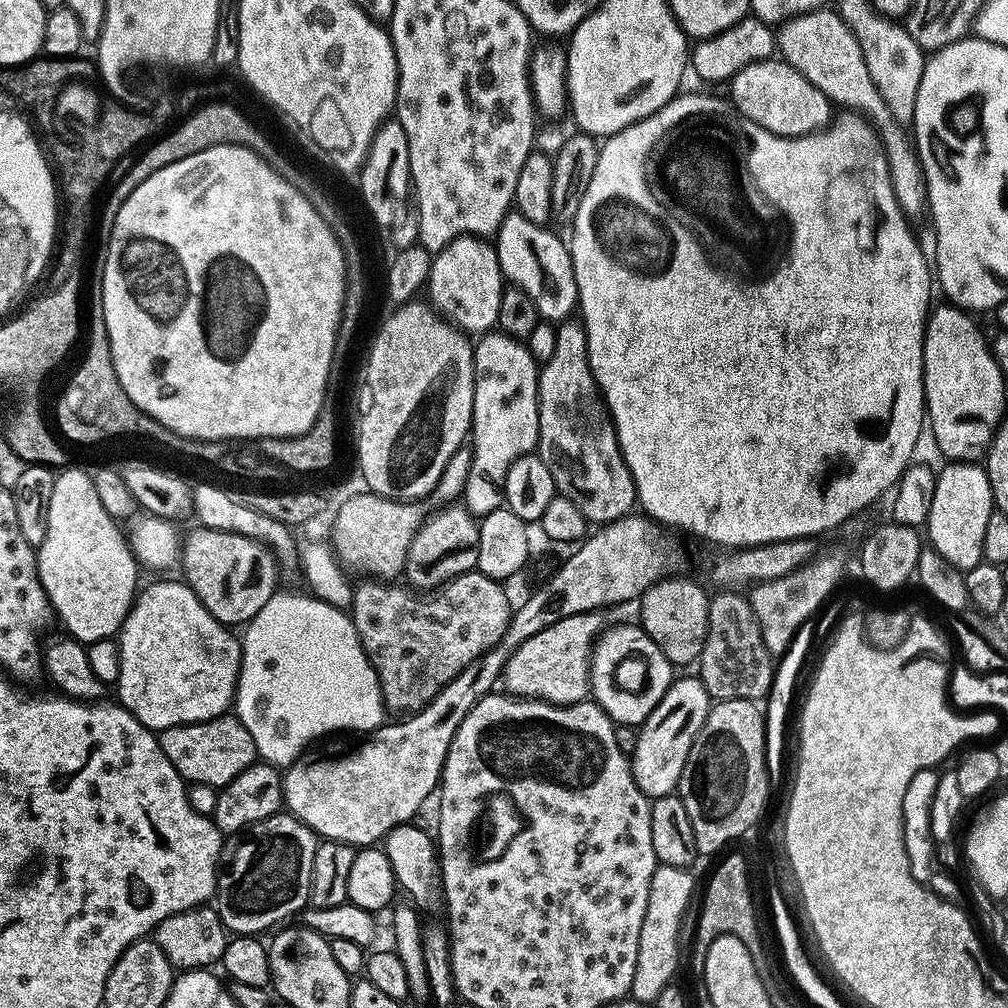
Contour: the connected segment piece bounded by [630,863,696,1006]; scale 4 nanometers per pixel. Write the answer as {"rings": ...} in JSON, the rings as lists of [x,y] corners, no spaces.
{"rings":[[[657,863],[650,878],[650,896],[646,902],[646,922],[642,922],[642,938],[638,938],[638,966],[634,970],[631,999],[641,1006],[655,1005],[658,994],[670,983],[680,960],[680,923],[692,900],[696,880],[688,868]]]}

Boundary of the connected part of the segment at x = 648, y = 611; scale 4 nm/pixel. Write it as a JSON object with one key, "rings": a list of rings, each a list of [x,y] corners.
{"rings":[[[675,576],[651,584],[638,597],[638,605],[640,604],[638,623],[654,642],[654,646],[658,646],[662,654],[666,654],[671,664],[674,666],[695,665],[700,659],[702,646],[706,642],[706,630],[710,622],[710,606],[708,605],[710,596],[709,593],[704,593],[702,585]]]}

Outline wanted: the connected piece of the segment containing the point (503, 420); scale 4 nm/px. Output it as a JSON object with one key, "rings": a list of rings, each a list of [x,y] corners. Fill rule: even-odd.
{"rings":[[[499,330],[481,335],[472,349],[474,358],[474,410],[472,411],[472,430],[470,447],[470,478],[466,478],[462,503],[473,516],[483,518],[504,504],[504,479],[512,463],[519,456],[526,456],[537,451],[540,443],[540,419],[538,418],[538,365],[530,354],[527,343],[506,336]]]}

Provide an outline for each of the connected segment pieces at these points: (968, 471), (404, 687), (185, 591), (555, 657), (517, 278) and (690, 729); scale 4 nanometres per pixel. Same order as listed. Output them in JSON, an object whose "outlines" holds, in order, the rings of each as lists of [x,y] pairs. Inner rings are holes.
{"outlines":[[[[952,462],[944,467],[948,468],[940,468],[936,477],[933,505],[926,523],[926,540],[942,558],[946,558],[946,562],[967,570],[981,563],[982,534],[994,511],[988,473],[976,462]]],[[[478,570],[455,576],[431,594],[417,594],[408,586],[399,588],[396,582],[389,583],[392,585],[387,588],[384,585],[387,583],[376,578],[365,581],[365,584],[357,583],[353,587],[350,615],[362,650],[376,671],[385,709],[392,711],[393,708],[396,712],[404,712],[400,714],[419,712],[444,685],[466,666],[470,666],[470,662],[493,648],[502,634],[506,634],[508,623],[512,621],[514,604],[508,601],[508,596],[504,593],[505,585]]],[[[168,578],[157,579],[157,584],[137,595],[118,633],[122,654],[119,703],[153,730],[225,715],[236,699],[242,651],[237,633],[202,606],[187,582],[164,579]]],[[[600,610],[574,614],[570,618],[562,618],[562,622],[554,622],[554,626],[546,626],[546,630],[534,634],[534,638],[526,638],[526,642],[522,642],[522,646],[518,646],[506,662],[502,675],[503,687],[511,695],[546,700],[549,704],[577,704],[589,699],[588,670],[592,663],[592,646],[606,627],[604,616],[605,613]]],[[[510,210],[494,237],[496,257],[500,272],[511,287],[521,288],[534,302],[541,321],[563,322],[578,308],[578,286],[574,278],[572,253],[569,245],[564,244],[543,224],[530,222],[521,212]]],[[[695,675],[673,679],[658,706],[639,725],[636,749],[630,754],[632,777],[636,780],[679,780],[686,767],[690,746],[708,717],[710,701],[706,686]]]]}

